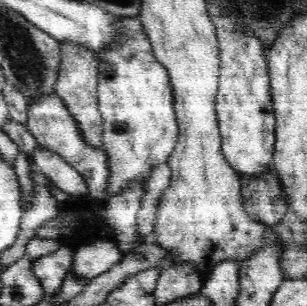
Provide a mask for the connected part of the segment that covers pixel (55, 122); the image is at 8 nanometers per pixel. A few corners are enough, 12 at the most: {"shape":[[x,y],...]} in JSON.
{"shape":[[56,92],[29,104],[26,125],[37,146],[80,172],[102,200],[110,163],[86,145]]}

